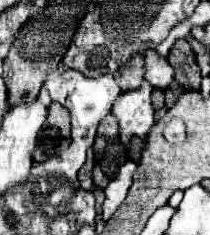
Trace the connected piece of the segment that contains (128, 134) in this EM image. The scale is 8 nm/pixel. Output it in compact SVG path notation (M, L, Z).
M143 80L143 84L133 90L125 92L117 98L117 104L113 104L113 116L119 124L119 134L129 144L135 136L143 142L147 140L149 128L155 124L153 108L151 108L151 84Z

